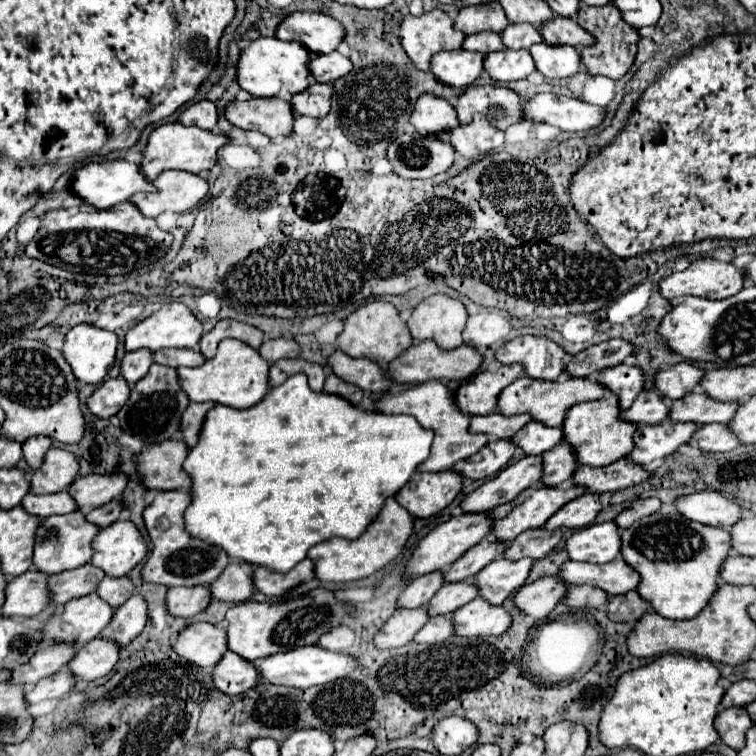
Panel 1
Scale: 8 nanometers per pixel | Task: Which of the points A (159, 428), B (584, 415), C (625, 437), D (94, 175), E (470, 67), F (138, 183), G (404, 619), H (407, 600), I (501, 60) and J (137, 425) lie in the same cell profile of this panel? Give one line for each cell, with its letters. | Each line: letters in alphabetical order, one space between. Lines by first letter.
A J
B C
D F
E
G
H
I

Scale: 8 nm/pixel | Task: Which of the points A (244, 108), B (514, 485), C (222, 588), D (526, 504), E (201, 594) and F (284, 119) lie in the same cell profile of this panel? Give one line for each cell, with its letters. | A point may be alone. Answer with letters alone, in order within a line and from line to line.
A F
B
C
D
E

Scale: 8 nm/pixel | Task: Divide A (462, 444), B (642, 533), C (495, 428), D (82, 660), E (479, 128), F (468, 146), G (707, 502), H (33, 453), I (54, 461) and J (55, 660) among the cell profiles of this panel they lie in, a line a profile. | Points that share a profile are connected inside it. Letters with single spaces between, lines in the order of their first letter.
A
B
C
D
E F
G
H
I
J

